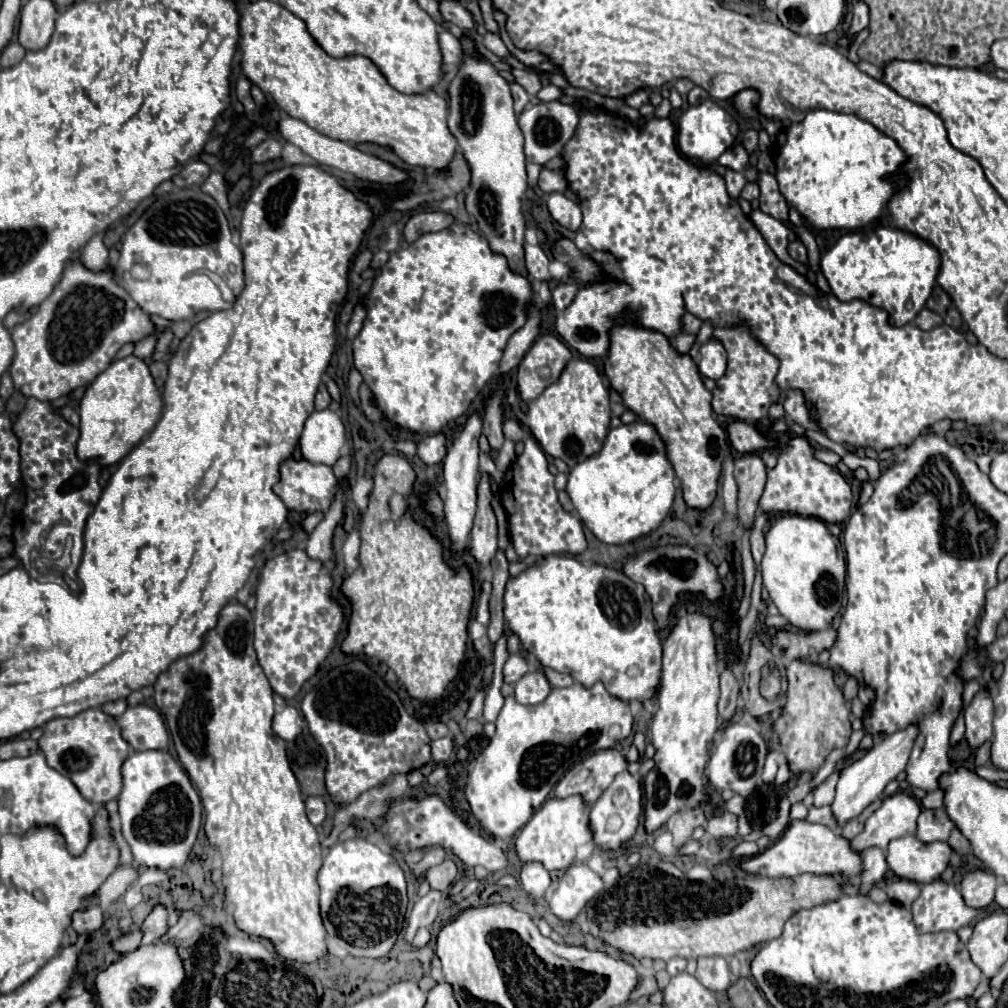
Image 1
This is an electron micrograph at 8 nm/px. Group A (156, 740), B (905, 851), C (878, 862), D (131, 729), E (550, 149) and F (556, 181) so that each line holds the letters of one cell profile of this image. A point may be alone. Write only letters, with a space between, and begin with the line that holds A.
A D
B
C
E
F

